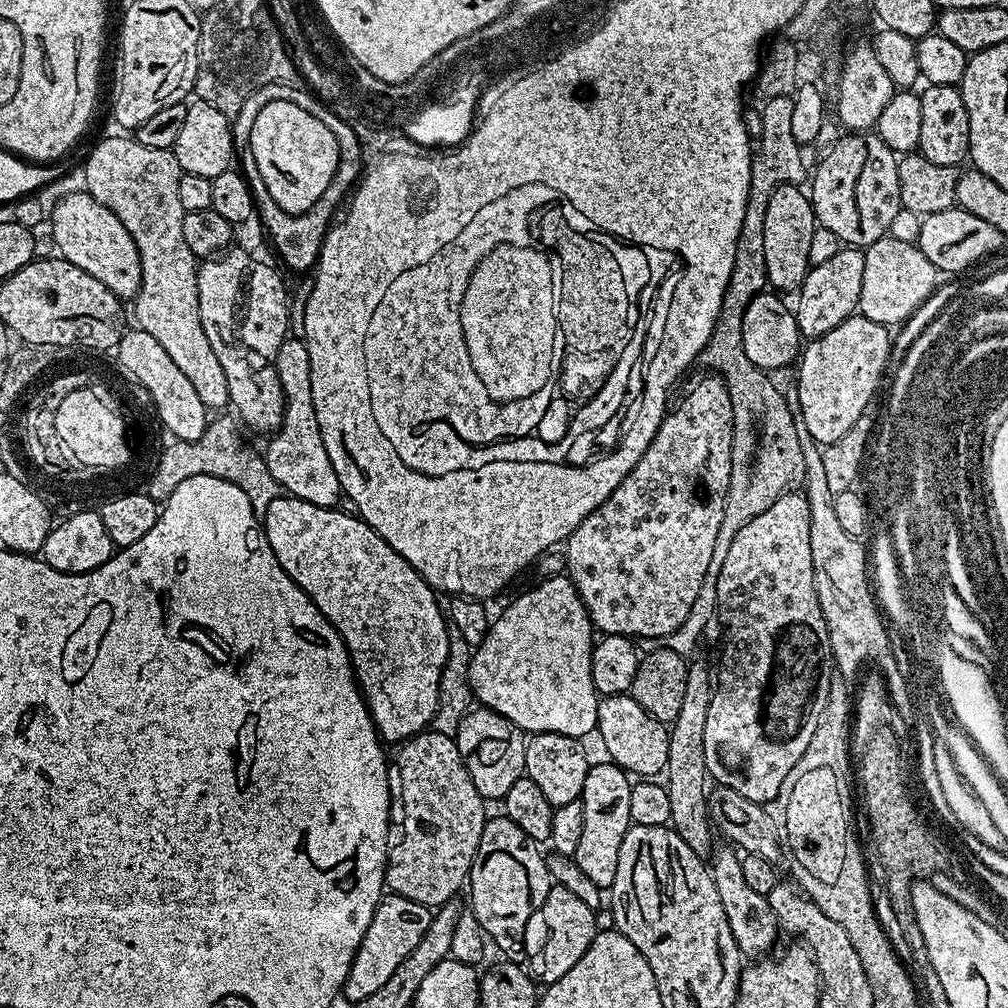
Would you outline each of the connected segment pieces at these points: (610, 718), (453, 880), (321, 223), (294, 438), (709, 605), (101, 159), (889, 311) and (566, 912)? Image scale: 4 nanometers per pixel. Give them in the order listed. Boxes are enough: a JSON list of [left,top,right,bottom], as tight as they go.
[[596,694,669,778],[384,730,488,909],[248,172,349,272],[262,338,342,508],[637,97,807,658],[83,135,229,410],[859,235,938,326],[522,886,598,986]]

